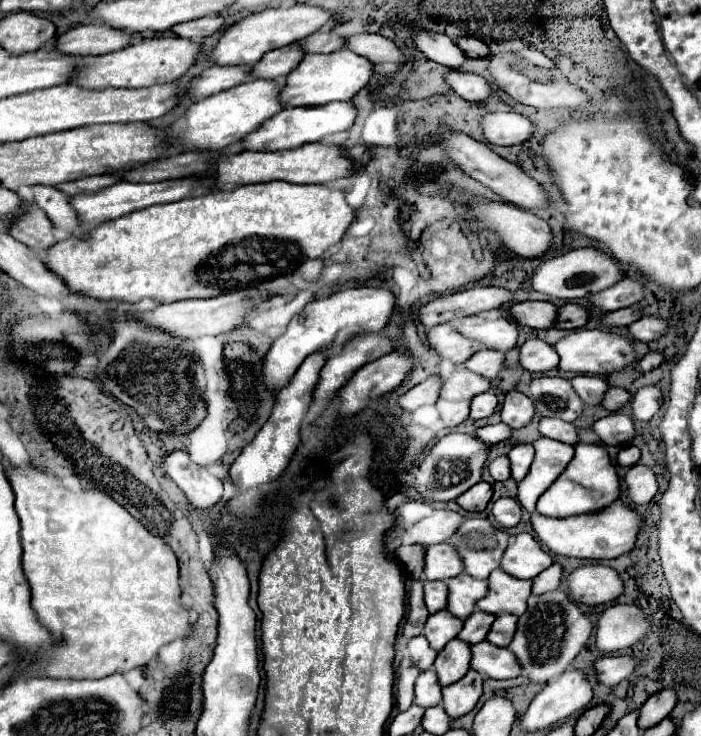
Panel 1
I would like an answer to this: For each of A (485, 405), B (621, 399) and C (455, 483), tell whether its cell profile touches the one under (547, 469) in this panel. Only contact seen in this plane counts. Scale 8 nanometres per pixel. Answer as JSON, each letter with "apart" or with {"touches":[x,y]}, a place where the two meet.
{"A":"apart","B":"apart","C":"apart"}

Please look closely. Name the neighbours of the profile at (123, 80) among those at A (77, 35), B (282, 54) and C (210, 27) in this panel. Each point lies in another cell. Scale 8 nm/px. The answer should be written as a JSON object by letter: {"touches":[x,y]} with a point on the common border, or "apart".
{"A":{"touches":[109,51]},"B":"apart","C":{"touches":[187,38]}}

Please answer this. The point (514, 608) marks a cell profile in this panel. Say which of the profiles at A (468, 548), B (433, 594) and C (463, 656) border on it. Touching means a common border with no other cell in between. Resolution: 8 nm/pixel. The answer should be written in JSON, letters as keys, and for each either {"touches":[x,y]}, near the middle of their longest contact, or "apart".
{"A":{"touches":[490,572]},"B":"apart","C":"apart"}

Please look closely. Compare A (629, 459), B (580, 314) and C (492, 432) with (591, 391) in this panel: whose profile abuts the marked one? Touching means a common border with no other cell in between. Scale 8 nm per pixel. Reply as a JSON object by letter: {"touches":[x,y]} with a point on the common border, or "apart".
{"A":"apart","B":"apart","C":"apart"}

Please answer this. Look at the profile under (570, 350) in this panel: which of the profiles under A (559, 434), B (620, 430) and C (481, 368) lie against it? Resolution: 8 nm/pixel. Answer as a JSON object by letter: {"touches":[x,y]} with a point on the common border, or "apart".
{"A":"apart","B":"apart","C":"apart"}

